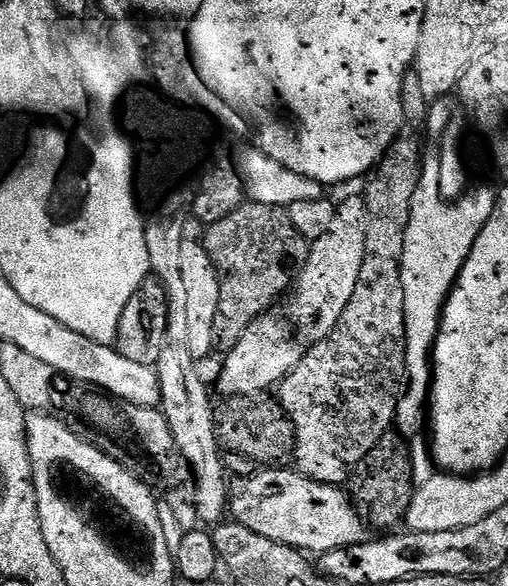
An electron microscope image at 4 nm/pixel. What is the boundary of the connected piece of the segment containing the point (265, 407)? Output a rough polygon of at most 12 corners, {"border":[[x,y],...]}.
{"border":[[271,394],[214,409],[220,445],[257,466],[295,455],[295,427]]}

